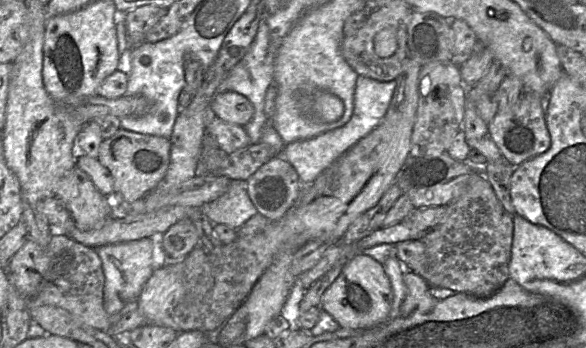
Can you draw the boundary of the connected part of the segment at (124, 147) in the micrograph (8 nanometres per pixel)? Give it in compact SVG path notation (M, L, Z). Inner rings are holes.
M120 128L113 136L102 141L96 159L110 172L118 200L134 203L153 191L165 176L169 166L170 141L168 138Z

